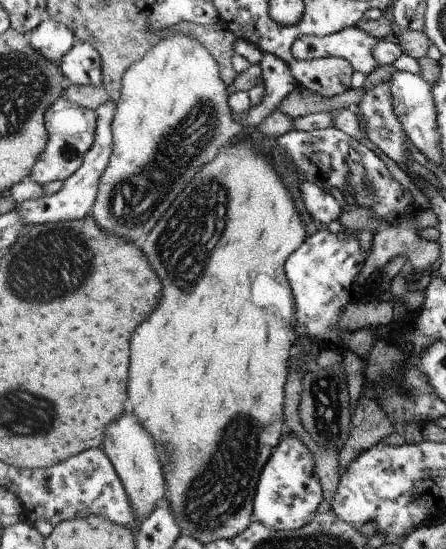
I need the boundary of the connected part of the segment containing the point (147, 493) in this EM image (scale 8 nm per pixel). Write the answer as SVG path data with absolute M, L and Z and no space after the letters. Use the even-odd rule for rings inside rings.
M127 412L110 424L104 447L125 485L125 491L129 493L138 521L148 519L157 508L167 503L168 485L165 483L164 465L156 441L146 432L141 420Z

